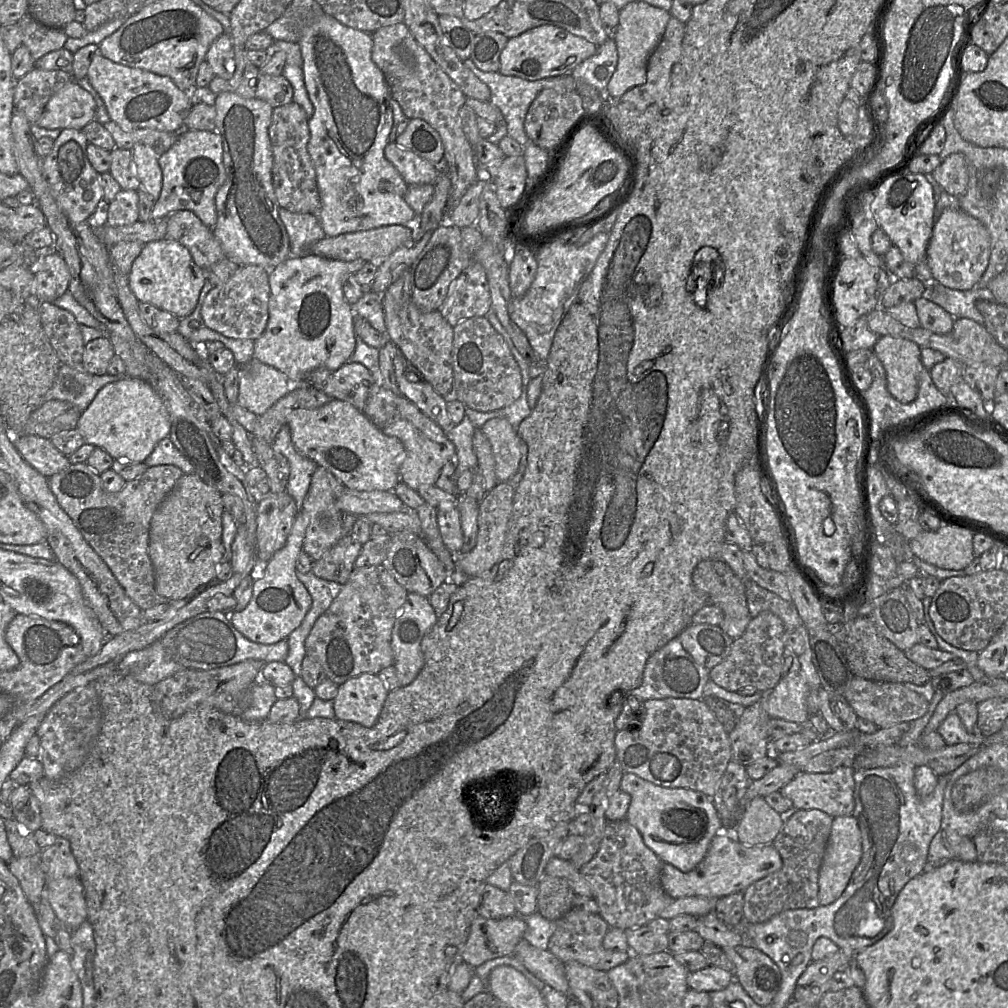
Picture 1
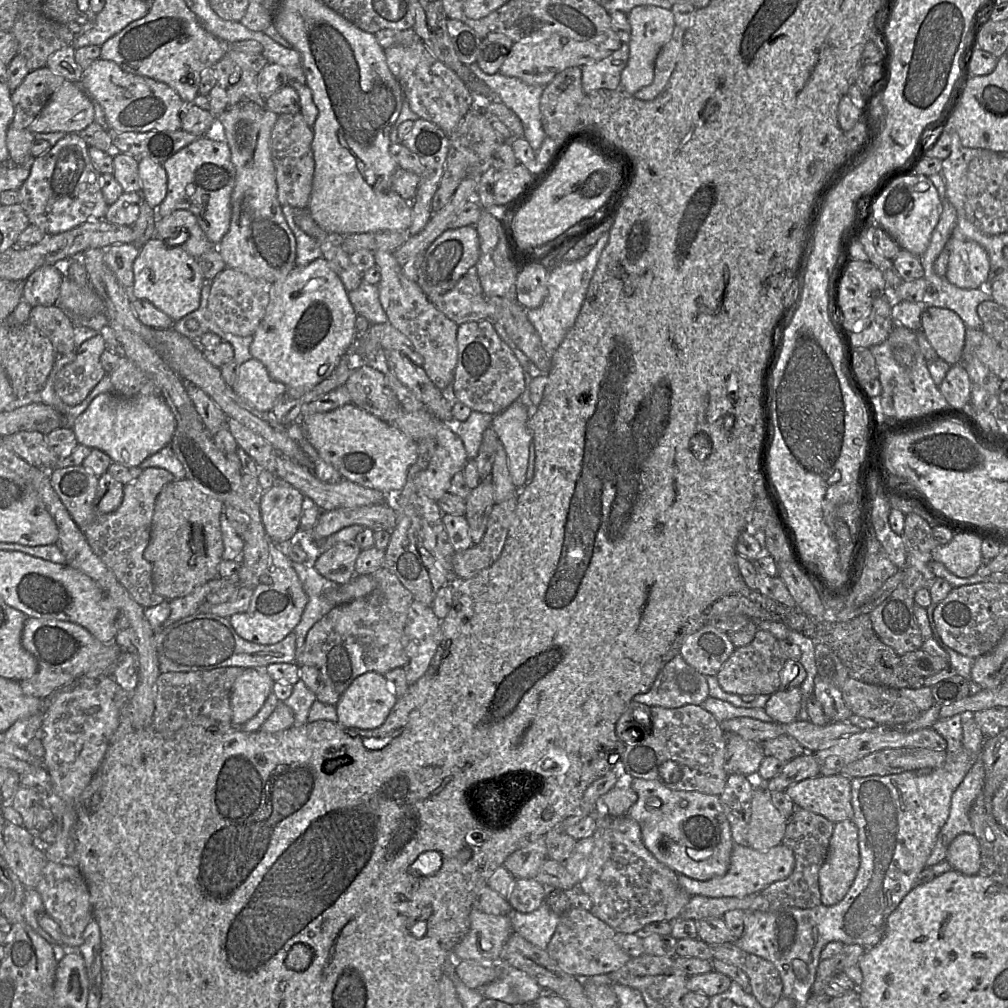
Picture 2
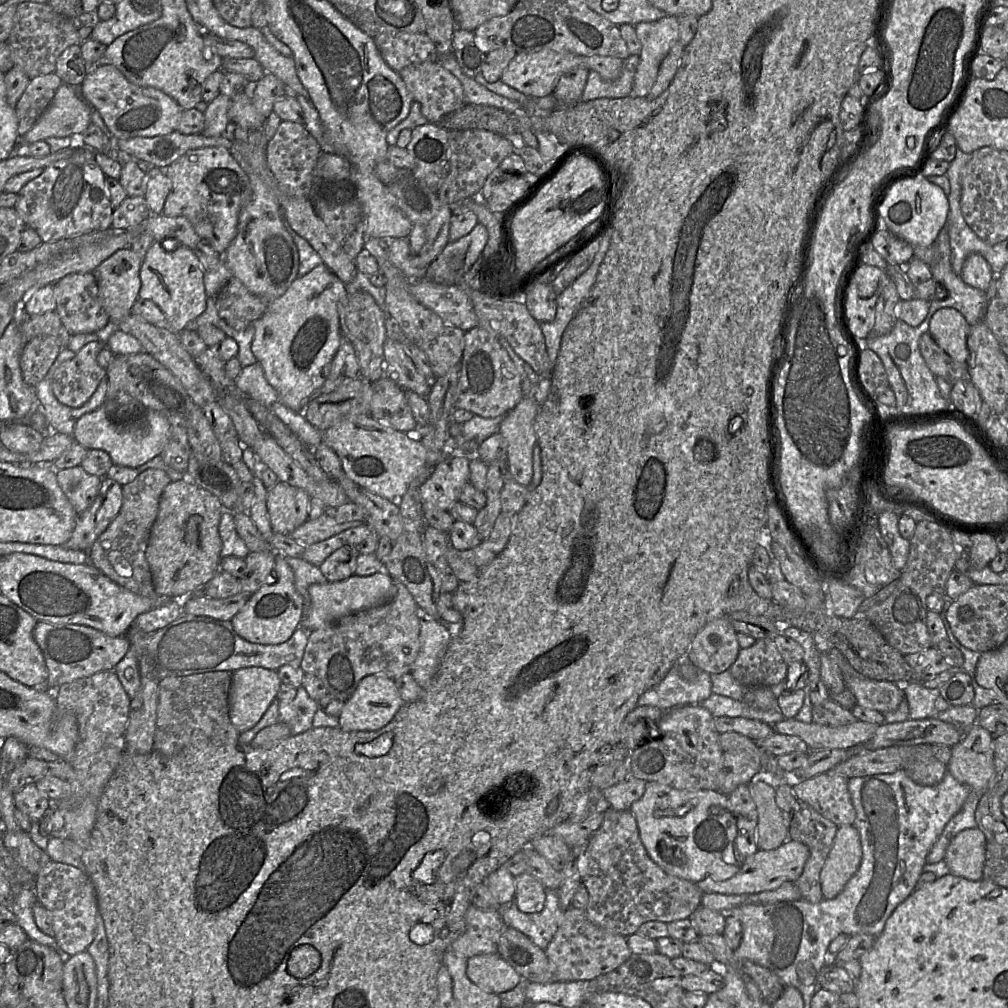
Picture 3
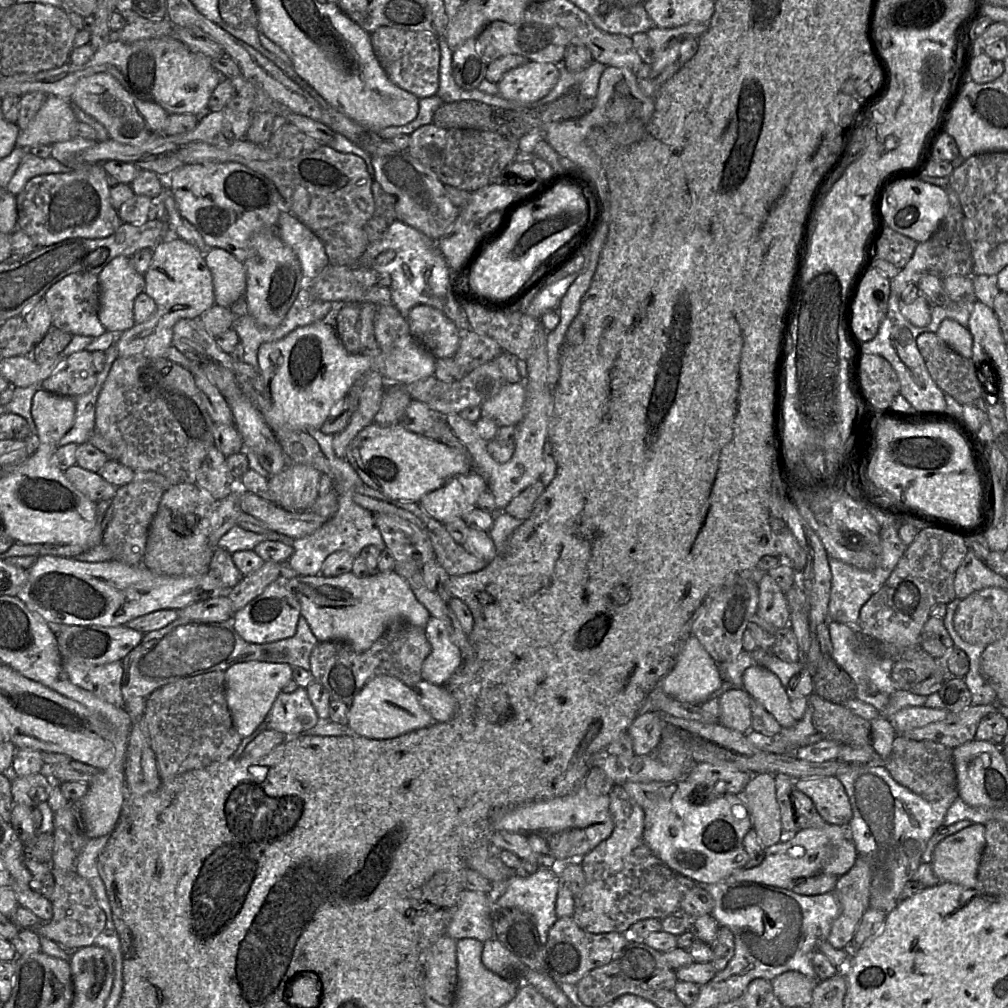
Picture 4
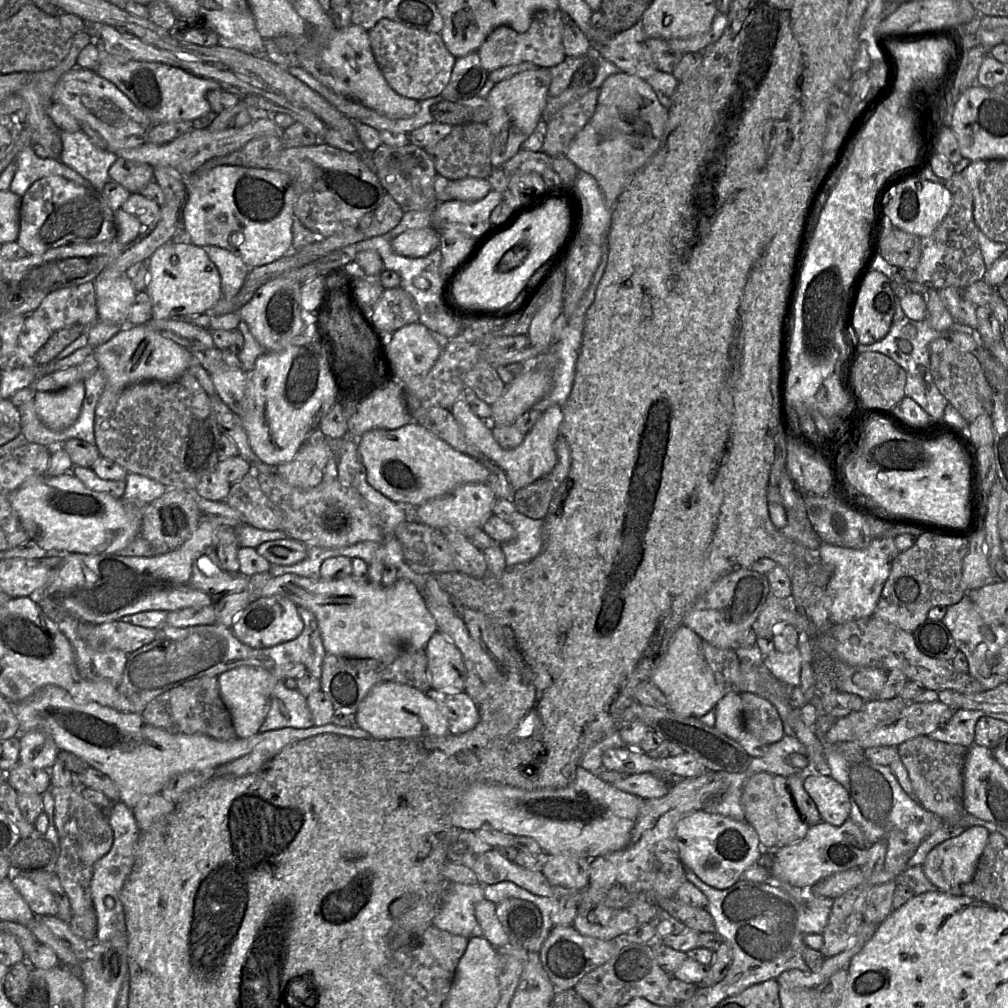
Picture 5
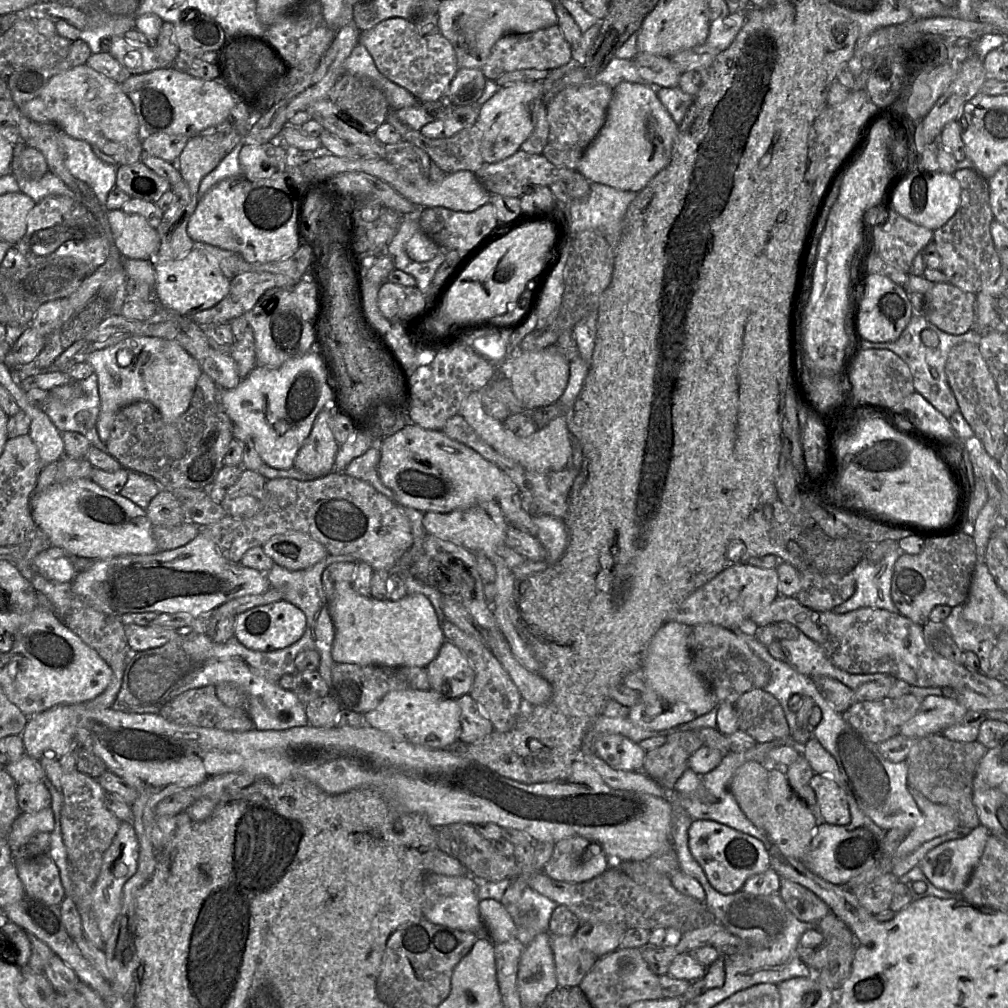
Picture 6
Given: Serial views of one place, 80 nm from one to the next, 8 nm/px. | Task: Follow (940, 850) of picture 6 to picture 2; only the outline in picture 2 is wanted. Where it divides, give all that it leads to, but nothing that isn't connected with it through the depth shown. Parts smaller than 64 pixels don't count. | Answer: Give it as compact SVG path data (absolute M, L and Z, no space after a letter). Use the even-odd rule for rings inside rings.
M962 833L950 844L946 861L953 870L973 876L980 870L980 846L973 833Z

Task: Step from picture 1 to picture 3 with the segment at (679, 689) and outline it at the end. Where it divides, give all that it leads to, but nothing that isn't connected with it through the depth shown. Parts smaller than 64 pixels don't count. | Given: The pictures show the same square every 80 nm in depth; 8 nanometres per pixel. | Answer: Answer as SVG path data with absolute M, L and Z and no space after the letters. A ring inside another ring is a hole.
M675 665L655 687L643 693L638 705L650 705L661 710L686 705L700 705L712 695L711 675L699 671L694 679L685 679Z

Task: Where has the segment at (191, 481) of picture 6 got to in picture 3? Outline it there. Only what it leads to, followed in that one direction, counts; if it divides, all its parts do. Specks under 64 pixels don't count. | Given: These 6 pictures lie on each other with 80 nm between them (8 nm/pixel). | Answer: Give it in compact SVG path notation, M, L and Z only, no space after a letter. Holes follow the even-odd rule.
M143 351L134 354L116 355L115 359L107 368L106 378L108 388L102 407L107 412L108 416L117 423L127 424L132 423L147 411L157 411L165 415L171 424L171 436L160 455L166 465L179 472L186 473L191 452L187 436L187 425L189 415L195 403L178 378L158 360Z

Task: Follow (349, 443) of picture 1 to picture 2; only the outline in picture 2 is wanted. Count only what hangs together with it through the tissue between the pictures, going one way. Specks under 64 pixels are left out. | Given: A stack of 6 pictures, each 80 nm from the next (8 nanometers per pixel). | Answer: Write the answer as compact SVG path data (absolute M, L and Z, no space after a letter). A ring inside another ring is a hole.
M353 403L310 415L300 424L318 455L336 468L342 479L380 490L389 497L402 490L408 471L418 458L418 444L411 437Z

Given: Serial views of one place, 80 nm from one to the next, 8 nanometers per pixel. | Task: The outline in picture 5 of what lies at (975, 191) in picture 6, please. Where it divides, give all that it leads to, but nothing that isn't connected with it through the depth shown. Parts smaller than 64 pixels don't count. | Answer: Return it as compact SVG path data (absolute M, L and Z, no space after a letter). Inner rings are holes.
M955 172L945 186L952 194L952 204L948 214L928 237L921 239L921 257L914 270L902 270L908 281L928 284L934 288L955 287L964 289L982 280L988 269L985 265L976 236L979 229L975 223L972 190L961 172Z

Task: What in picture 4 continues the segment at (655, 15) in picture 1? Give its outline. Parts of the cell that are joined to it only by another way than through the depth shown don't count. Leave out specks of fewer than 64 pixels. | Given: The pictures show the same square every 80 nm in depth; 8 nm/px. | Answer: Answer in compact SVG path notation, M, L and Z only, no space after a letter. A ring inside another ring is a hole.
M689 23L675 28L653 26L646 35L649 39L653 61L650 65L650 77L656 78L665 67L678 60L682 45L688 39L698 41L708 29L708 24Z

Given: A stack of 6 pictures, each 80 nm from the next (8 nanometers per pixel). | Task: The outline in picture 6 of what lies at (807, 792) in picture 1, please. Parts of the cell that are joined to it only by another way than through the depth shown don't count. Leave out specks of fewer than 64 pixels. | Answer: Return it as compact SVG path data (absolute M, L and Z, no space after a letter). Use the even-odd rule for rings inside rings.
M814 774L810 786L815 792L821 821L839 826L850 822L847 795L834 779L828 775Z

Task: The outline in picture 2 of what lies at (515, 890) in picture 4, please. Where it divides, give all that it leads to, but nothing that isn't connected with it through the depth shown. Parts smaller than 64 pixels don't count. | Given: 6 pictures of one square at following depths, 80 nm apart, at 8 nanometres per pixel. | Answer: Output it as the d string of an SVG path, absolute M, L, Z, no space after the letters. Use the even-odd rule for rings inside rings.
M546 903L531 913L522 913L512 908L507 915L514 932L544 950L547 949L560 920L560 915Z

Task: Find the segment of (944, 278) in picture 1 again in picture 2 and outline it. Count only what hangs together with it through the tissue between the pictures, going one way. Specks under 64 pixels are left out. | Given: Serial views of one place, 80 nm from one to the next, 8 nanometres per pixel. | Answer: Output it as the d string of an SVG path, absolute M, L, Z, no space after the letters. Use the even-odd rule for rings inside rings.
M951 237L947 249L949 258L944 276L950 283L964 289L976 289L988 280L989 258L980 244Z

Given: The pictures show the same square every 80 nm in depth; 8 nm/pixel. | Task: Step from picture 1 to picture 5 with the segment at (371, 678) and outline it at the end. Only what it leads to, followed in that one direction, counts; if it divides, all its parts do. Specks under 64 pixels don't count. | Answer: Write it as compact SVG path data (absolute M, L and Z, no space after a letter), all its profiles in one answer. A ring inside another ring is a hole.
M382 682L374 686L360 703L356 726L378 740L442 737L449 733L447 718L426 692L398 682Z

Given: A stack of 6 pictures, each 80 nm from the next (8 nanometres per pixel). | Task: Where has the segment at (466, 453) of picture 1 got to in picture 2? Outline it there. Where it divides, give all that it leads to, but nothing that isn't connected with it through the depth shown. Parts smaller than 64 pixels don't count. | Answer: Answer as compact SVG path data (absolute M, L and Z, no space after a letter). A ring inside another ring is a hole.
M472 411L469 418L463 422L453 419L448 425L463 442L467 459L474 460L478 455L483 439L483 433L490 428L494 415Z

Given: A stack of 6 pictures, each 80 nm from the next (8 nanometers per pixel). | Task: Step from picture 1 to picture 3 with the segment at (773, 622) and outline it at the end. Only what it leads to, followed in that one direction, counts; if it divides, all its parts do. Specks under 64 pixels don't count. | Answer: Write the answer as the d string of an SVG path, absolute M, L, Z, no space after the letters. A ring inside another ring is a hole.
M774 637L758 639L751 647L741 648L730 667L731 675L746 690L758 686L772 688L786 680L789 664L782 657Z

